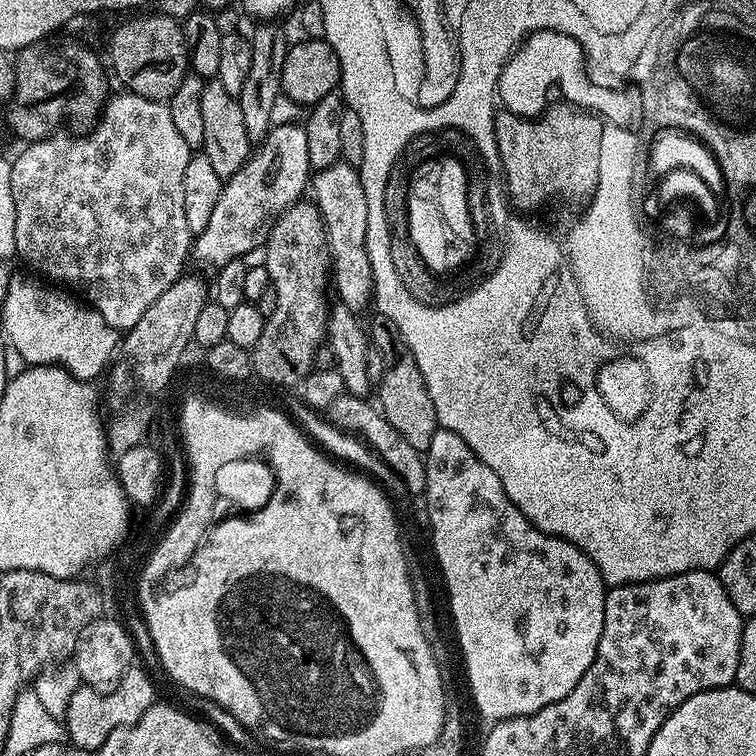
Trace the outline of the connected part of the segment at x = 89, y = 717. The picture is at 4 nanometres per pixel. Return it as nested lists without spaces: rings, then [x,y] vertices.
[[[133,666],[126,670],[122,682],[110,692],[99,692],[87,686],[77,688],[76,693],[70,698],[66,706],[62,721],[67,728],[67,739],[77,748],[94,750],[127,724],[138,722],[146,710],[150,710],[152,704],[157,703],[156,688],[153,677],[143,671],[140,666]]]

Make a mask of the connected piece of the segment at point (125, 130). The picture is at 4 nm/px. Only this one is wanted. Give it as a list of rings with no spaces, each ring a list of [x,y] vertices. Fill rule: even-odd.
[[[127,90],[121,91],[121,93],[121,96],[113,95],[103,105],[102,115],[94,124],[96,129],[89,136],[53,134],[47,136],[45,140],[33,140],[24,146],[24,149],[17,154],[16,160],[11,161],[10,194],[14,194],[16,256],[24,259],[33,268],[29,268],[33,273],[39,274],[57,285],[67,286],[69,289],[77,288],[77,290],[72,290],[79,293],[91,307],[96,309],[98,314],[102,314],[102,318],[106,318],[106,322],[110,322],[110,326],[114,326],[117,330],[127,330],[134,326],[134,322],[138,322],[138,318],[142,318],[142,314],[146,314],[146,310],[150,310],[154,298],[162,298],[165,290],[175,280],[180,279],[185,271],[184,263],[190,260],[194,233],[188,229],[186,222],[182,178],[186,175],[186,162],[190,162],[194,152],[189,148],[186,138],[182,138],[182,134],[178,134],[178,129],[174,127],[167,103],[135,96],[133,92]]]

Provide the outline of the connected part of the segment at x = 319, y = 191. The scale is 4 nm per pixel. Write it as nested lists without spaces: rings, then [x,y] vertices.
[[[341,162],[319,169],[311,177],[310,196],[322,214],[326,230],[328,253],[332,255],[330,280],[335,297],[352,312],[363,313],[363,308],[373,303],[372,271],[370,254],[366,250],[366,190],[357,165]]]

